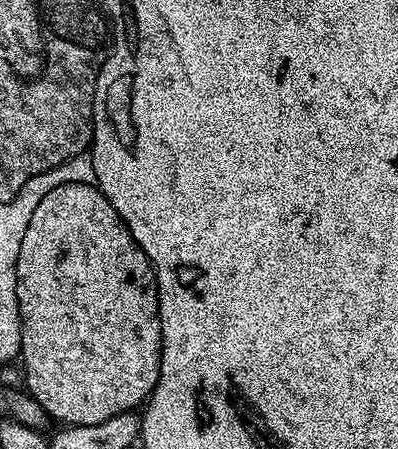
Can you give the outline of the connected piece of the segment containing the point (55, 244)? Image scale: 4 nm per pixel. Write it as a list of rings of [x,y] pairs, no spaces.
[[[64,184],[63,186],[55,186],[45,196],[41,197],[41,201],[35,206],[35,214],[31,214],[31,218],[27,222],[27,230],[23,234],[23,242],[19,246],[19,258],[17,259],[17,301],[19,302],[19,310],[21,311],[21,354],[19,364],[25,367],[25,384],[30,396],[35,398],[35,402],[39,402],[39,406],[43,406],[46,417],[50,421],[58,420],[56,423],[61,426],[70,424],[98,424],[107,418],[111,418],[115,414],[123,414],[124,412],[132,412],[140,409],[142,405],[148,401],[149,395],[153,393],[153,388],[157,384],[159,378],[159,370],[161,369],[161,315],[157,313],[157,278],[153,263],[147,258],[147,254],[137,243],[129,228],[119,218],[119,214],[115,210],[115,206],[111,206],[111,202],[102,194],[93,184]]]

